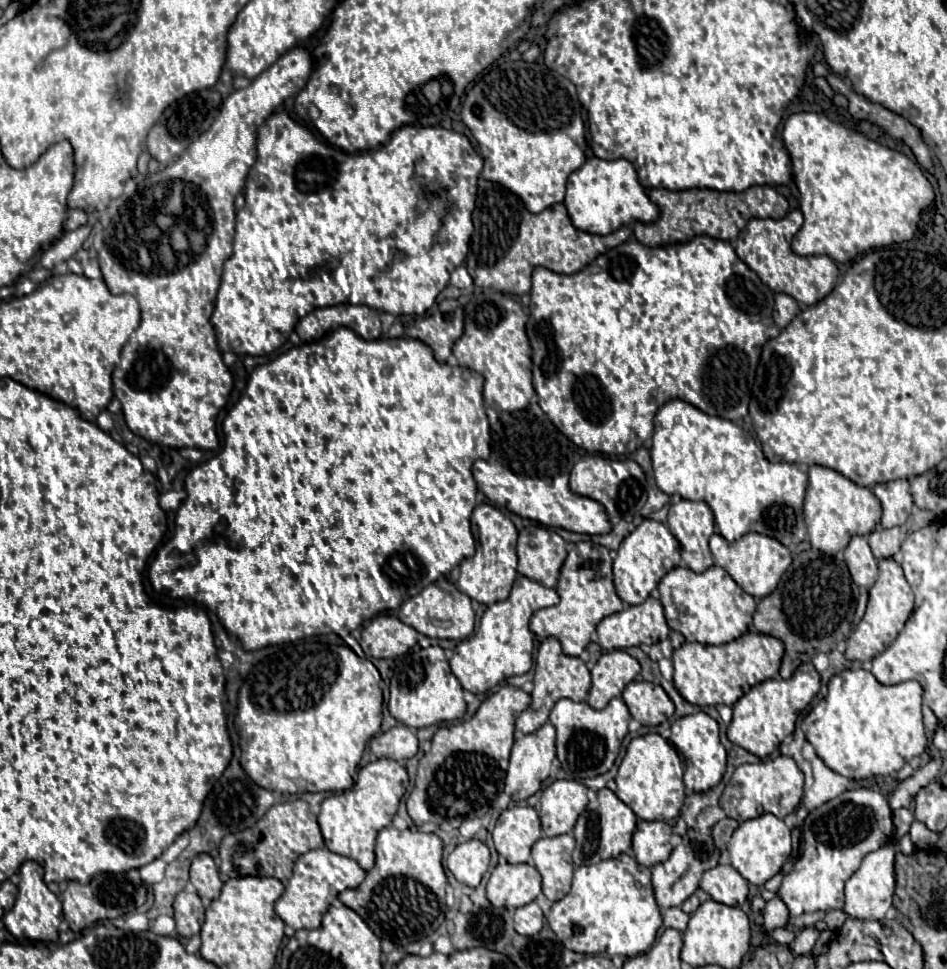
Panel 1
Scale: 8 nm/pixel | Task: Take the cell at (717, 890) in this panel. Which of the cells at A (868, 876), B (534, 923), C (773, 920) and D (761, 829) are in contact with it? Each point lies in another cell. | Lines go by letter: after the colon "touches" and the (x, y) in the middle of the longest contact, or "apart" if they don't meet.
A: apart
B: apart
C: apart
D: touches (739, 872)

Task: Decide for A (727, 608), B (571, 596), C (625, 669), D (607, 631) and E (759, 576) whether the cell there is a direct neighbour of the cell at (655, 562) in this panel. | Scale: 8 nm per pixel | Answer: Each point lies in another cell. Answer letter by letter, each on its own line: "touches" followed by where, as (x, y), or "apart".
A: touches (666, 574)
B: touches (614, 585)
C: apart
D: touches (641, 602)
E: apart

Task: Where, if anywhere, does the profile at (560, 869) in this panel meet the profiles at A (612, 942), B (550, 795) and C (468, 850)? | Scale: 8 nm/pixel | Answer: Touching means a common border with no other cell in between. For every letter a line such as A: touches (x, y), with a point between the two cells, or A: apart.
A: touches (568, 891)
B: touches (558, 835)
C: apart

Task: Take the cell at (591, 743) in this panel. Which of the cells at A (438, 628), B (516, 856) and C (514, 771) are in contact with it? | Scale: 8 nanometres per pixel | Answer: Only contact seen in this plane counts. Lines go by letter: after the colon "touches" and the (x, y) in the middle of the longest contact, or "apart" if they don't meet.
A: apart
B: apart
C: touches (555, 739)

